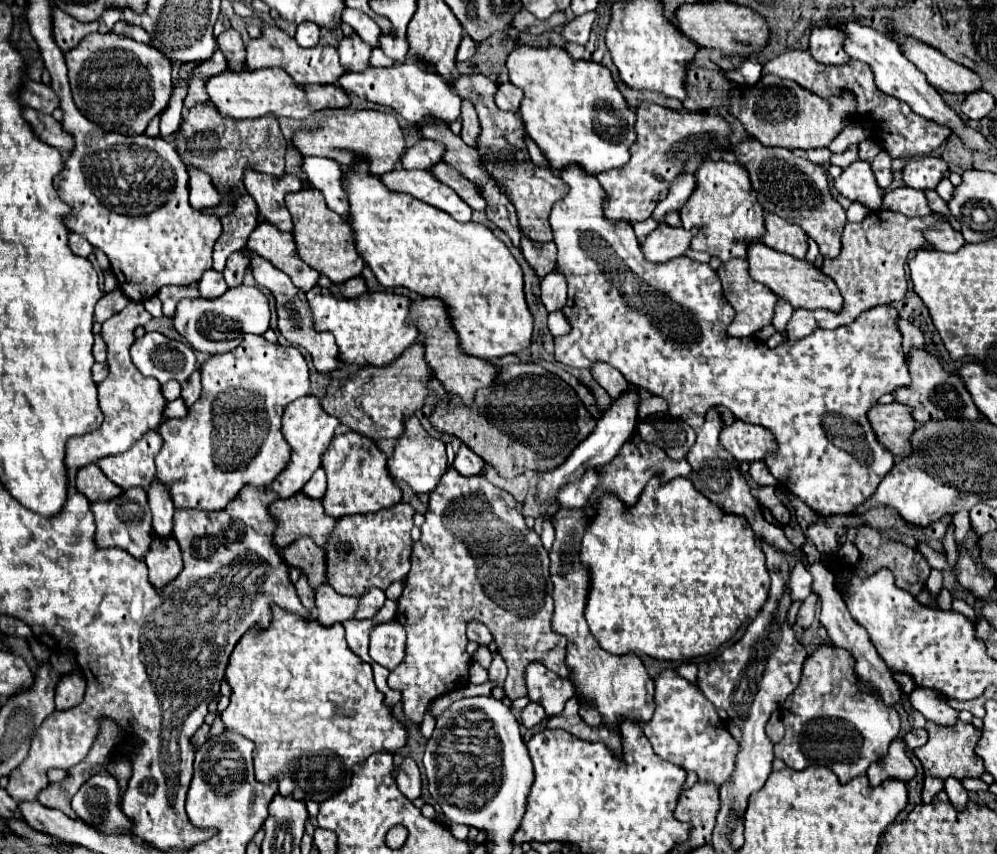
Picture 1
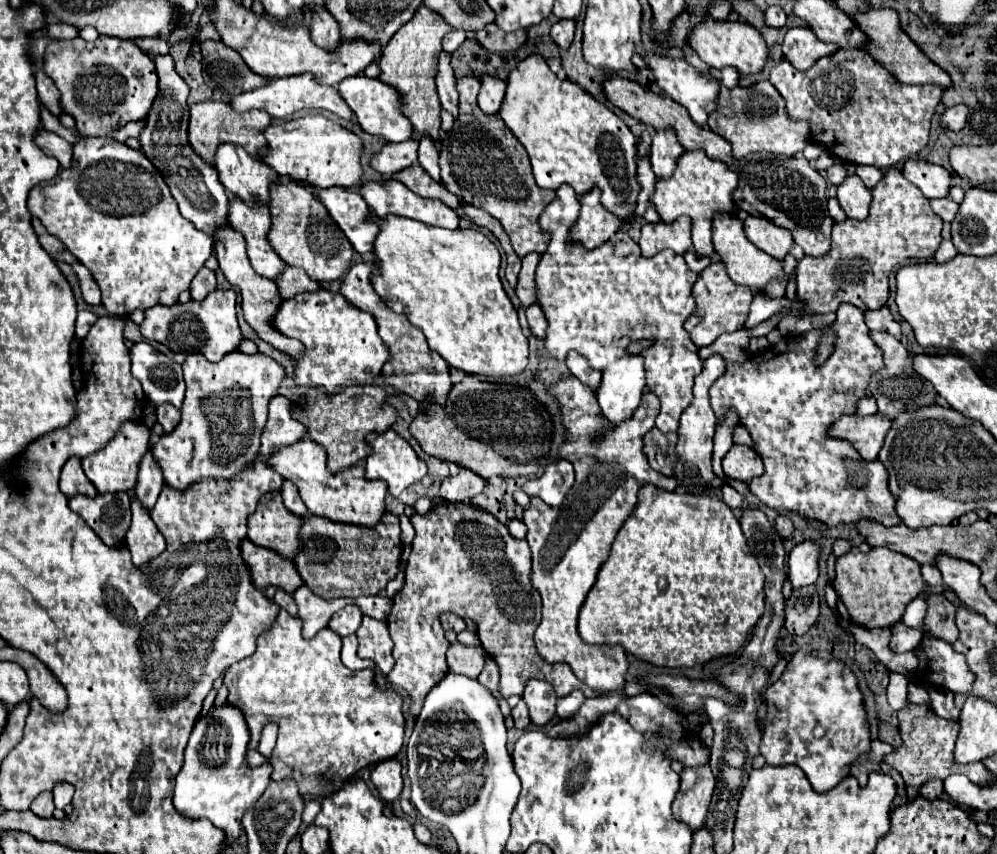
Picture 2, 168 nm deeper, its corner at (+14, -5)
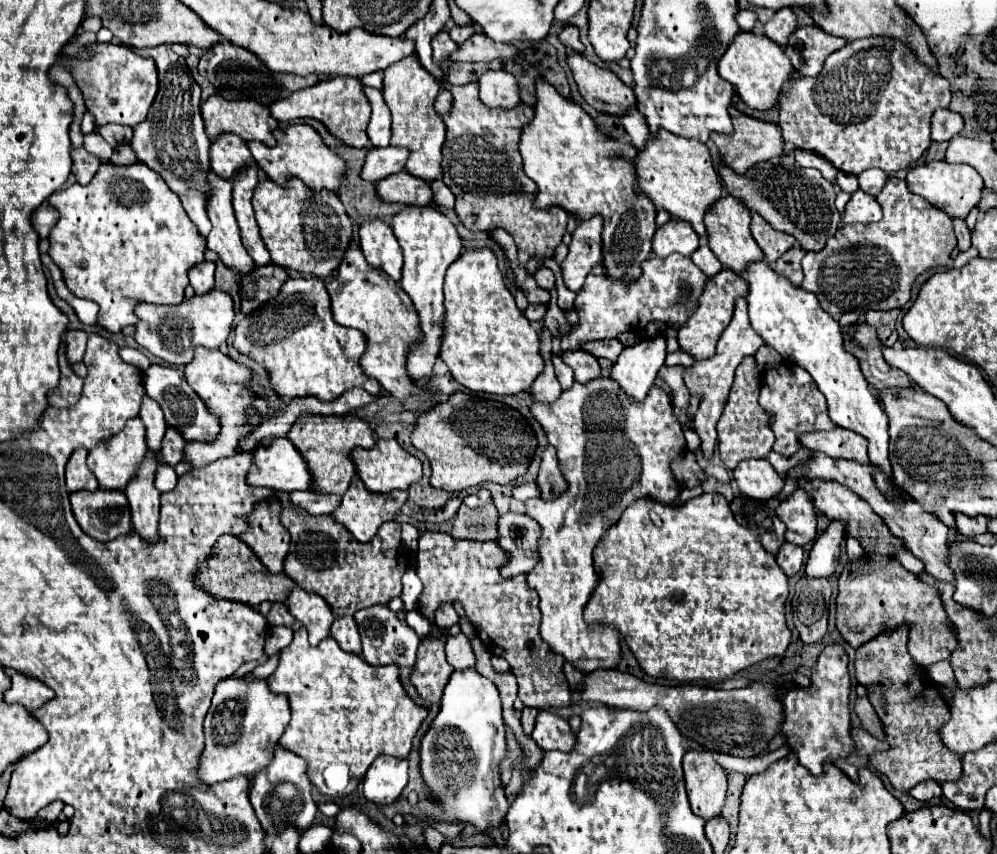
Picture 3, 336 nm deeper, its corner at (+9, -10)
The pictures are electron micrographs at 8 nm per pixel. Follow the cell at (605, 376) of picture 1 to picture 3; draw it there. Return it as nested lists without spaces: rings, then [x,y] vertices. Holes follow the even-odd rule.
[[[583,349],[577,351],[565,351],[563,361],[575,371],[575,381],[577,383],[589,383],[591,379],[601,377],[601,367],[599,367],[599,359]]]

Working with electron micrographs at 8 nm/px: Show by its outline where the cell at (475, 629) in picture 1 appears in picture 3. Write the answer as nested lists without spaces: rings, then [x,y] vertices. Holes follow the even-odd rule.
[[[449,603],[441,605],[441,607],[437,609],[437,613],[435,613],[435,623],[437,623],[439,627],[443,627],[443,629],[449,629],[451,625],[459,623],[459,615],[455,613],[453,605],[449,605]]]

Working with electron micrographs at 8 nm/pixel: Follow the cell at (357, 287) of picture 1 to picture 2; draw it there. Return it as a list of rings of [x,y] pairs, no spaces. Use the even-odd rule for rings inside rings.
[[[286,266],[276,278],[274,278],[276,286],[278,286],[278,294],[288,300],[304,290],[318,290],[320,284],[316,280],[312,280],[304,270],[294,268],[294,266]]]

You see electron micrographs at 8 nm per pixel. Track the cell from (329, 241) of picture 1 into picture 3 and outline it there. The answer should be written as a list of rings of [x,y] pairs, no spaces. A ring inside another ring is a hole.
[[[289,179],[289,185],[285,187],[265,181],[255,187],[253,209],[261,229],[261,239],[275,265],[323,281],[333,277],[353,241],[353,221],[335,193],[311,193],[299,179]]]

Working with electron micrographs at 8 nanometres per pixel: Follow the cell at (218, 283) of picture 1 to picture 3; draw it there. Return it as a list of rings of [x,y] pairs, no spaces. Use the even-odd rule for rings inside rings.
[[[203,261],[203,263],[195,265],[189,271],[189,281],[191,281],[191,287],[195,289],[197,295],[209,293],[215,287],[215,263]]]

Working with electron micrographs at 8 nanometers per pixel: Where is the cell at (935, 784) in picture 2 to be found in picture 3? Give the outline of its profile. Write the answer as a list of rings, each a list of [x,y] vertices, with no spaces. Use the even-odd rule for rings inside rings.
[[[923,781],[923,783],[915,785],[913,791],[909,791],[909,793],[919,801],[937,801],[943,797],[941,785],[937,781]]]

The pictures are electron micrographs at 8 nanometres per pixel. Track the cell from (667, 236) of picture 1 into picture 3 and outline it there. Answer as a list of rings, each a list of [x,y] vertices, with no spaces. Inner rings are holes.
[[[671,219],[669,223],[657,227],[653,235],[653,255],[667,257],[671,253],[691,255],[699,247],[699,237],[693,231],[691,223]]]

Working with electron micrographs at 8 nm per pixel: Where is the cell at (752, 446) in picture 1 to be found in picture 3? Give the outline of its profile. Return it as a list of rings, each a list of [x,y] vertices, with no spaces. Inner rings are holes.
[[[747,459],[733,469],[733,477],[739,489],[753,499],[773,499],[783,487],[781,475],[771,467],[767,459]]]

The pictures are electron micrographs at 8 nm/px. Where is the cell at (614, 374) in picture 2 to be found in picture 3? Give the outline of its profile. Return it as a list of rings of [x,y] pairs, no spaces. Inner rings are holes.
[[[663,335],[625,347],[611,369],[611,379],[625,391],[629,399],[641,401],[655,385],[657,371],[665,363],[665,355]]]

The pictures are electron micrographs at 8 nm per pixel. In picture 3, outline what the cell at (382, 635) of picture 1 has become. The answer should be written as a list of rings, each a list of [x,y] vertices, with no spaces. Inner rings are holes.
[[[373,605],[355,613],[355,621],[359,625],[361,643],[363,643],[363,659],[369,665],[397,665],[397,667],[413,667],[415,651],[419,645],[419,635],[403,621],[395,617],[395,613],[387,605]]]

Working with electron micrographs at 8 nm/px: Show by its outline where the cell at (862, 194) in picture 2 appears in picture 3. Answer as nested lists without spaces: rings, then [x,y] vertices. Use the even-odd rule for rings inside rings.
[[[857,189],[843,213],[843,223],[875,223],[881,219],[881,205],[877,199],[861,189]]]

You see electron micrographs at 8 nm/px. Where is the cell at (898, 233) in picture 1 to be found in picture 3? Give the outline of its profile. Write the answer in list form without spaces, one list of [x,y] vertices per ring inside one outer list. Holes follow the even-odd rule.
[[[889,177],[883,191],[876,199],[883,211],[883,219],[879,223],[843,225],[837,229],[833,237],[827,239],[827,245],[823,251],[807,253],[801,261],[803,273],[805,273],[801,287],[805,291],[815,293],[821,307],[833,317],[843,315],[847,311],[865,315],[871,309],[891,311],[891,309],[903,307],[911,297],[911,285],[917,279],[917,275],[921,275],[931,267],[947,267],[951,261],[951,251],[957,245],[951,217],[943,215],[941,209],[935,209],[929,201],[921,199],[919,195],[913,195],[905,179]]]

